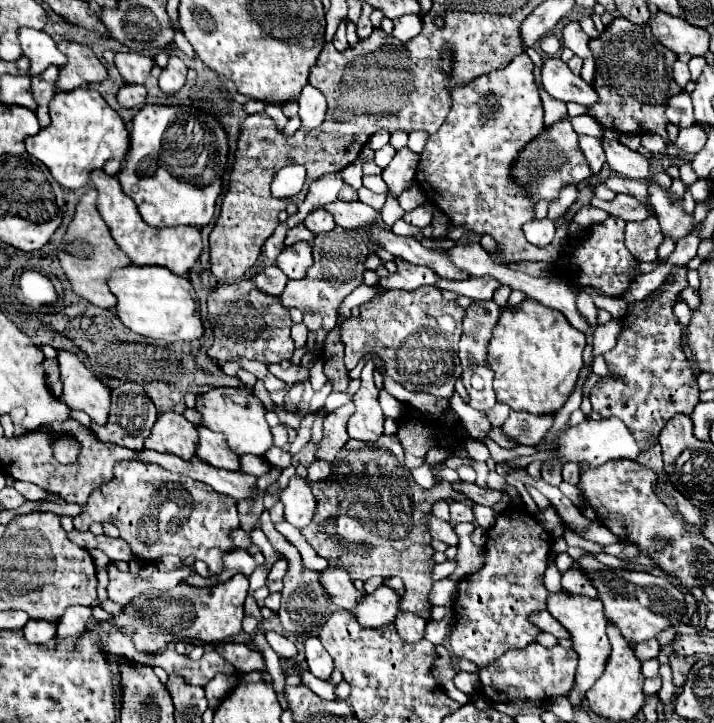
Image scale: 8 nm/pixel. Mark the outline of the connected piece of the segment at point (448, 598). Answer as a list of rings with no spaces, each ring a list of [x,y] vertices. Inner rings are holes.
[[[451,576],[437,580],[437,582],[433,584],[429,602],[431,602],[433,606],[435,606],[435,604],[453,606],[453,602],[455,602],[455,588],[457,588],[457,586],[459,586],[459,580],[453,580]]]

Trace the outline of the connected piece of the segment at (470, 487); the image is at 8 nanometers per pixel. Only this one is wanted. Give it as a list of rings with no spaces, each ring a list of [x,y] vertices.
[[[459,482],[459,484],[453,484],[453,488],[455,488],[457,492],[467,494],[475,504],[483,504],[483,506],[495,506],[495,504],[501,502],[501,498],[503,498],[503,492],[489,490],[489,488],[479,488],[477,484]]]

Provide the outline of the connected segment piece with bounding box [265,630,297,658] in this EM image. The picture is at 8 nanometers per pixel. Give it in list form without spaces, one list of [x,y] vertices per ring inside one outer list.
[[[267,630],[265,636],[267,636],[269,646],[271,646],[279,656],[285,656],[285,658],[295,658],[295,656],[297,656],[297,648],[295,648],[295,644],[289,642],[283,634],[273,632],[273,630]]]

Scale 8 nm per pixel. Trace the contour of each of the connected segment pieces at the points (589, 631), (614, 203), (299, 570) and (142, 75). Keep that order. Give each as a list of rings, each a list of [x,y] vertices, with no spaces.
[[[559,590],[555,594],[549,594],[547,610],[557,622],[561,622],[567,628],[567,632],[571,634],[571,640],[573,640],[573,650],[579,654],[575,688],[573,688],[573,692],[569,692],[571,704],[577,706],[583,700],[583,694],[603,674],[605,660],[607,660],[607,654],[609,654],[609,638],[605,634],[607,620],[605,620],[605,614],[603,614],[603,602],[599,598],[589,598],[589,596],[567,596],[563,590]]]
[[[617,194],[609,202],[593,198],[591,206],[601,208],[601,210],[609,212],[611,216],[619,216],[625,222],[641,222],[641,220],[645,220],[645,218],[651,216],[651,212],[647,212],[647,204],[635,200],[635,196],[629,196],[629,194]]]
[[[265,510],[265,512],[261,514],[261,530],[265,532],[265,536],[269,538],[269,542],[273,544],[273,548],[289,560],[289,570],[287,570],[287,574],[285,574],[285,578],[283,578],[285,586],[283,586],[283,590],[281,590],[281,608],[279,608],[279,612],[277,612],[277,614],[279,614],[279,620],[281,620],[281,624],[283,624],[283,628],[285,628],[287,632],[313,634],[313,630],[319,628],[321,616],[323,616],[321,610],[317,612],[317,610],[313,610],[313,606],[317,604],[317,600],[321,600],[321,596],[325,596],[323,584],[319,584],[319,572],[307,570],[307,568],[301,566],[301,556],[299,556],[299,552],[297,552],[289,542],[285,542],[285,536],[283,536],[283,534],[279,534],[279,532],[275,530],[275,524],[273,524],[271,518],[269,518],[269,510]]]
[[[115,54],[115,66],[127,84],[143,84],[153,68],[153,58],[141,54]]]

